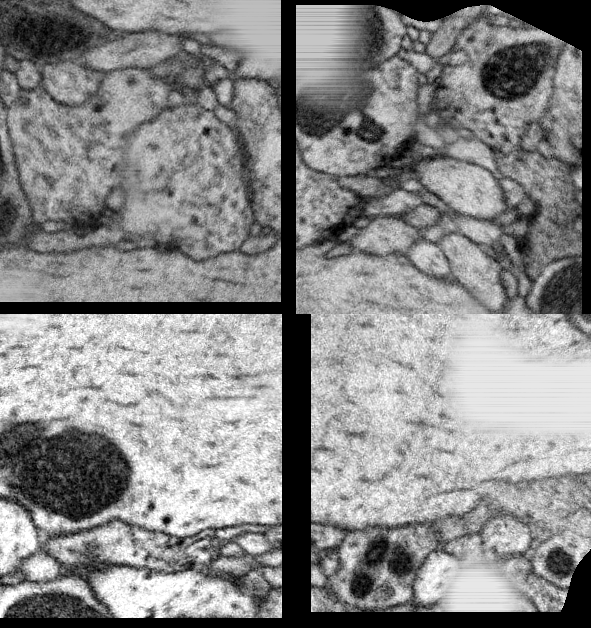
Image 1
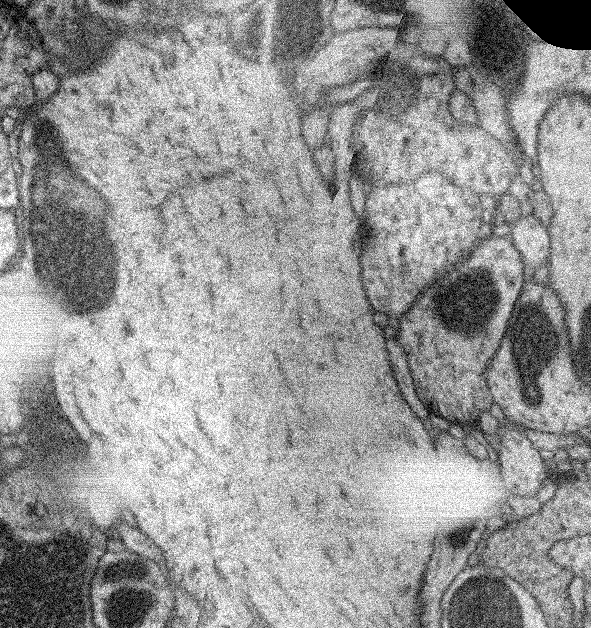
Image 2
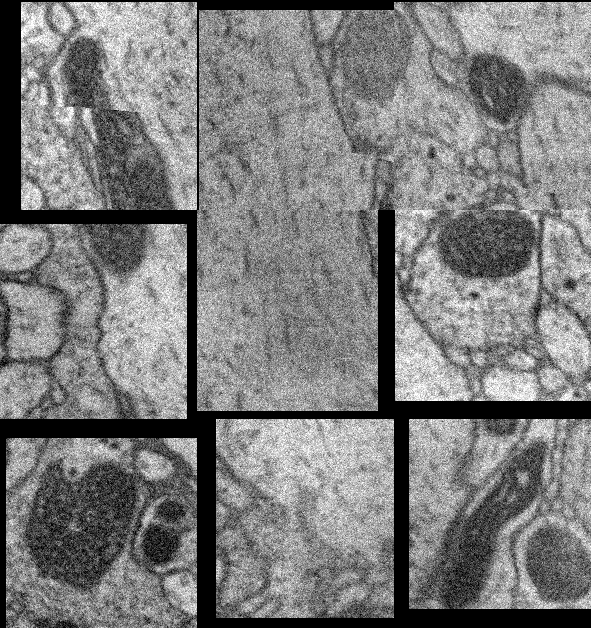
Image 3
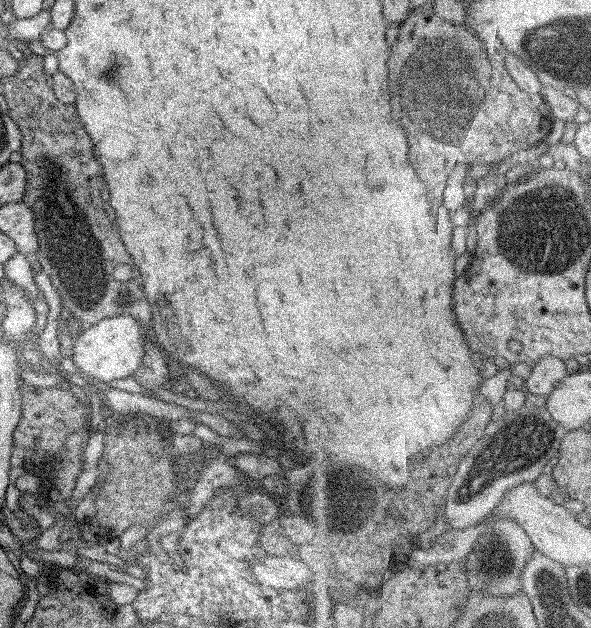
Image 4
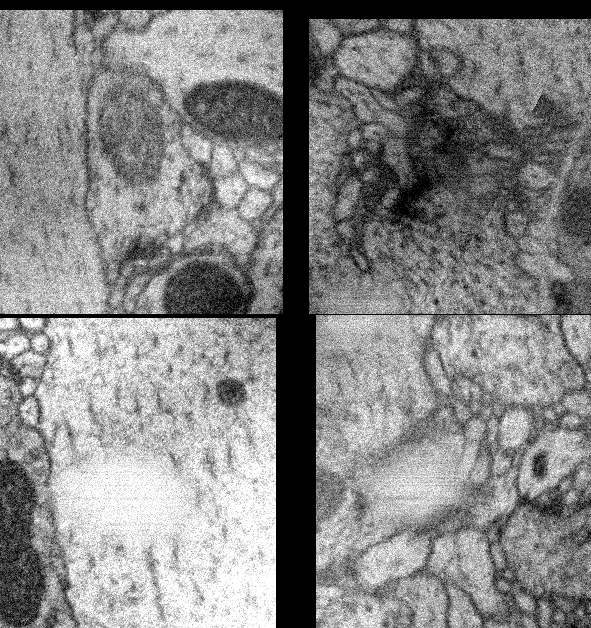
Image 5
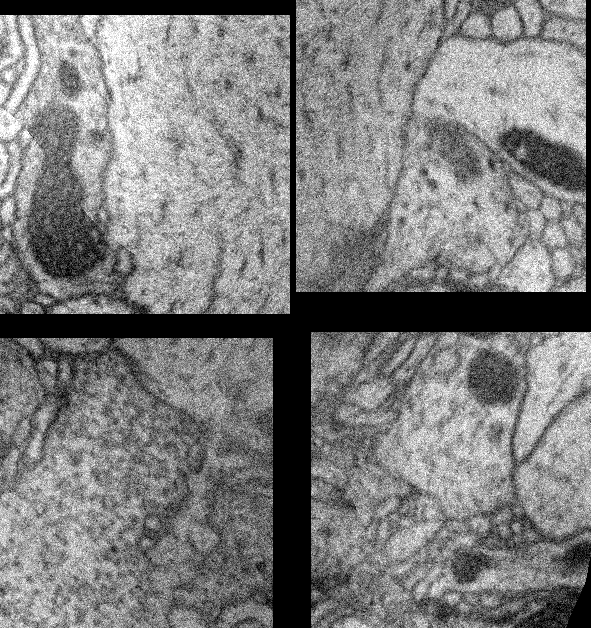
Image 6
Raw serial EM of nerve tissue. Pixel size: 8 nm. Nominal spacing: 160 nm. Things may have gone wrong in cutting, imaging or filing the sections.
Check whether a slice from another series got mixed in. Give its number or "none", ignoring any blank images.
none

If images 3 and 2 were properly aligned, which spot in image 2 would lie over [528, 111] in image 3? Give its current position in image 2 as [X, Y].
[558, 151]

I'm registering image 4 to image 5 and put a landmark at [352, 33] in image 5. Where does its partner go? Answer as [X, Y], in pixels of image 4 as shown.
[104, 317]

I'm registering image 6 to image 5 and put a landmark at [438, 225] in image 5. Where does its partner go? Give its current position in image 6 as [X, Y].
[77, 528]

